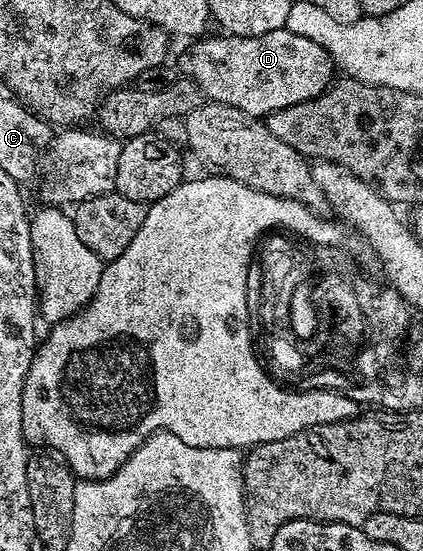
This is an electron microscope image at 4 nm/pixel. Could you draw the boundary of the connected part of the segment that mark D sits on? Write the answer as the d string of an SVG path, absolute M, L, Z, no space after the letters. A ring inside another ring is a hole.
M276 29L254 37L209 36L202 36L190 44L193 46L185 53L184 76L199 83L210 102L230 105L252 117L264 119L283 107L309 101L328 89L335 80L335 66L329 52L319 47L319 43L311 43L311 39L303 39L303 35L295 35L290 29Z

